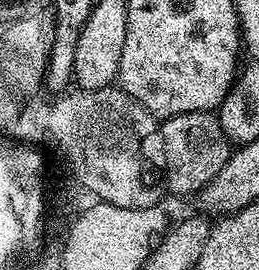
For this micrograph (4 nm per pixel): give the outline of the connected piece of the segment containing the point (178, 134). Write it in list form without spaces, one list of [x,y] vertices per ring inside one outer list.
[[[213,111],[200,113],[180,113],[164,118],[160,122],[161,134],[165,140],[165,179],[166,186],[177,197],[189,197],[200,194],[211,179],[227,163],[231,144],[221,130],[218,114]]]

